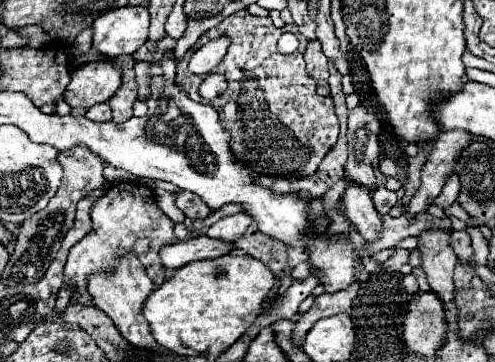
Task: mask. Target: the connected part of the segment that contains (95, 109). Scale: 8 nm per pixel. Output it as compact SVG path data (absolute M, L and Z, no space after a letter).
M107 102L101 104L101 106L91 106L85 116L95 120L95 122L107 122L107 120L111 120L111 108L109 108Z

